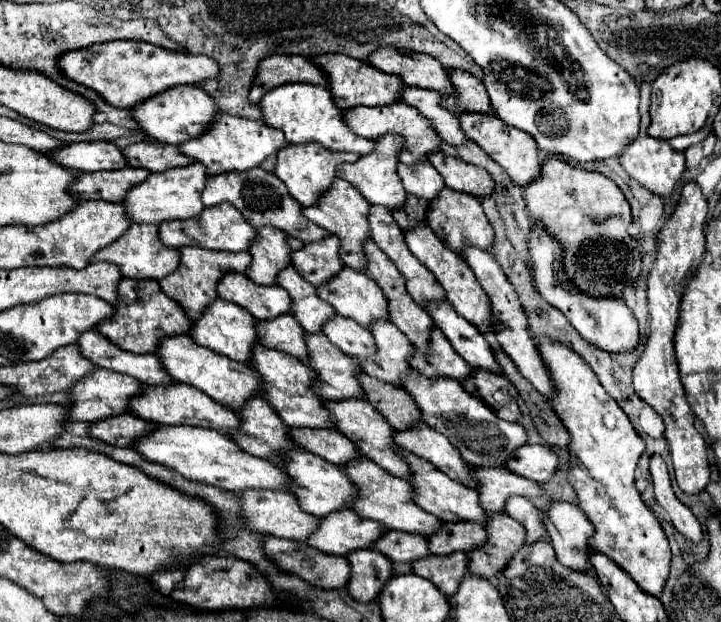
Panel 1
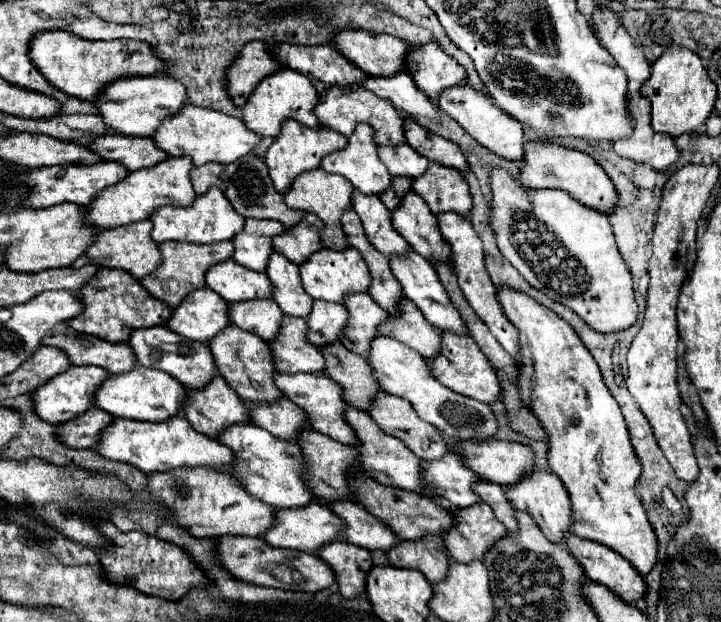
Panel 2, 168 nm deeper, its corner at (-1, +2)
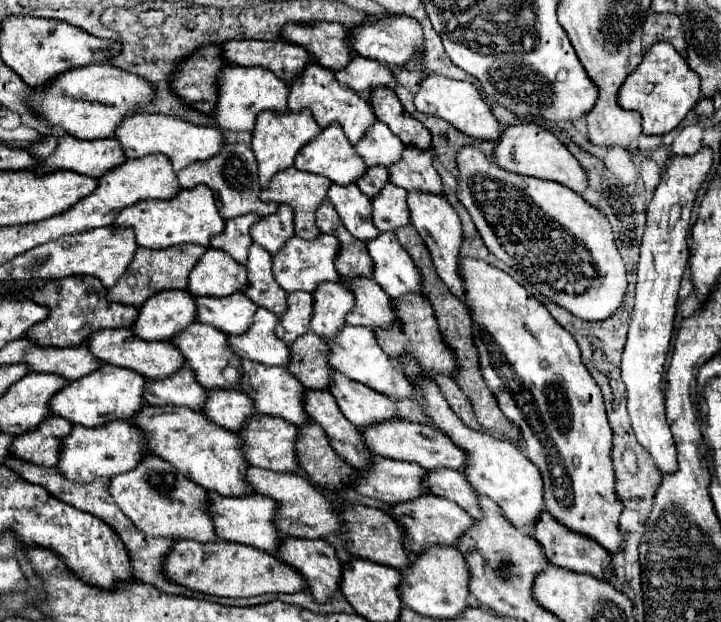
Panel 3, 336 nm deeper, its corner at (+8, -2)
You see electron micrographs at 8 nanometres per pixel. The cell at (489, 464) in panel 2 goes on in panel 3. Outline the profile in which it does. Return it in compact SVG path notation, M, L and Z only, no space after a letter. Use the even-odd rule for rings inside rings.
M386 419L380 423L372 423L370 427L360 427L358 431L362 433L362 441L366 443L366 447L370 447L370 451L374 451L374 455L390 457L396 461L418 463L424 469L450 467L454 471L462 471L464 467L466 453L458 449L442 431L430 425L420 425L420 423L406 421L406 419Z

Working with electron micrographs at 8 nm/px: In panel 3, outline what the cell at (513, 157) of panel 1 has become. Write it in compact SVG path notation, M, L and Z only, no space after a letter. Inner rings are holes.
M426 75L420 81L420 89L414 97L414 105L420 113L430 113L430 115L442 117L442 119L446 119L448 123L452 123L456 129L460 129L462 133L466 133L470 137L496 141L498 135L500 135L500 125L498 125L496 117L492 115L488 103L480 97L480 91L468 81L448 79L444 75Z

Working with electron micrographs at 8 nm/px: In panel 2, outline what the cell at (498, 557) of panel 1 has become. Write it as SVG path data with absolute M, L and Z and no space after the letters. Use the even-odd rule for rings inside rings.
M487 503L459 509L455 517L459 519L459 527L445 535L445 547L449 557L457 563L483 561L483 555L509 533Z

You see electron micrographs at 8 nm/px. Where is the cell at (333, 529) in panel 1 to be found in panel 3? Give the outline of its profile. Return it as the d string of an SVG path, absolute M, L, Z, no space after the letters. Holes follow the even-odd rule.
M208 491L208 501L210 501L210 515L214 521L214 533L218 533L218 539L250 545L250 547L270 551L270 553L276 551L280 543L280 535L272 521L274 511L276 511L274 501L266 499L264 495L256 495L256 493L240 495L240 497L224 497L216 491Z

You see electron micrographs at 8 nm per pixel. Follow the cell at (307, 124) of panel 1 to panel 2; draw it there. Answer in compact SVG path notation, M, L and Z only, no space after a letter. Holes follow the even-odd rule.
M285 67L283 71L275 71L275 75L263 79L263 83L255 89L255 95L251 95L249 103L243 107L243 121L247 123L247 127L251 127L251 131L269 137L279 137L283 123L289 119L319 129L321 123L317 121L315 115L317 103L319 103L319 93L315 91L315 87L311 87L311 81L305 75L299 75L297 71Z

